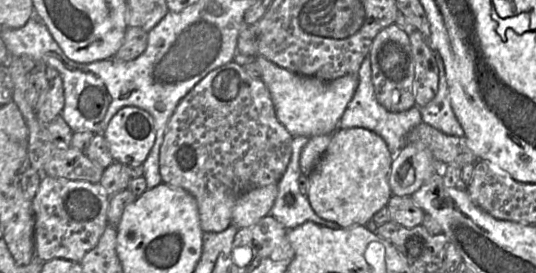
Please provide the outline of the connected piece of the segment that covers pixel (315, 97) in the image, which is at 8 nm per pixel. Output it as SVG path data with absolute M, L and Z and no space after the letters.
M263 56L255 57L261 69L261 80L268 89L277 119L294 136L307 138L332 135L358 86L357 74L349 74L333 81L296 74L270 62Z

